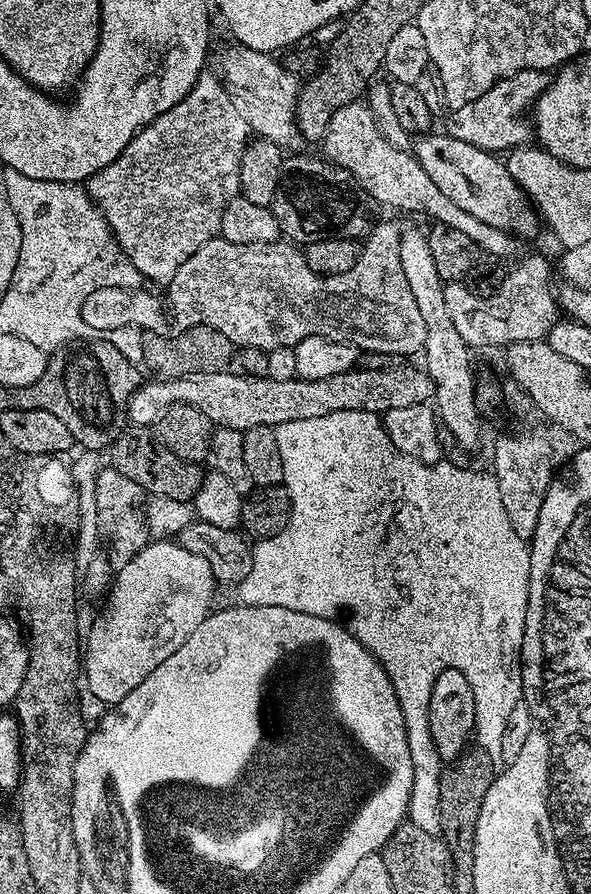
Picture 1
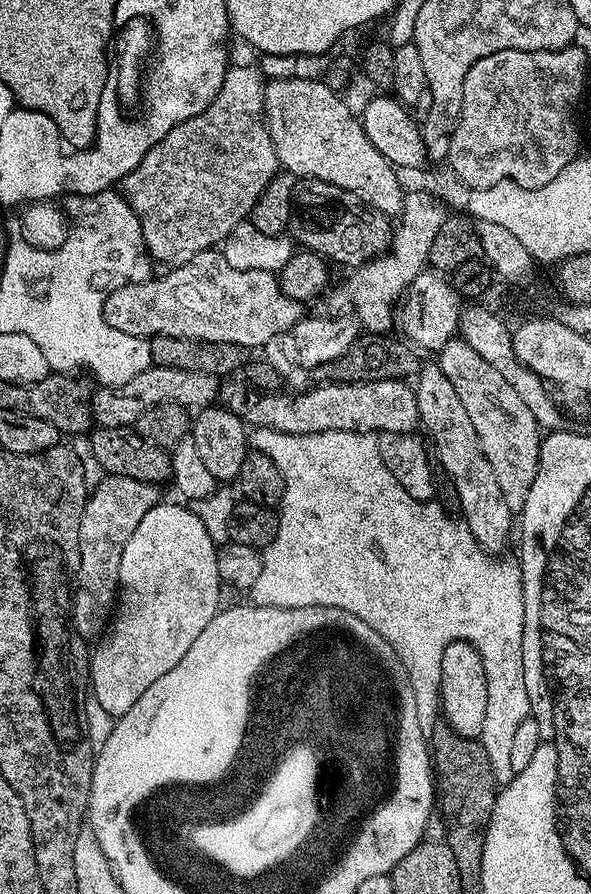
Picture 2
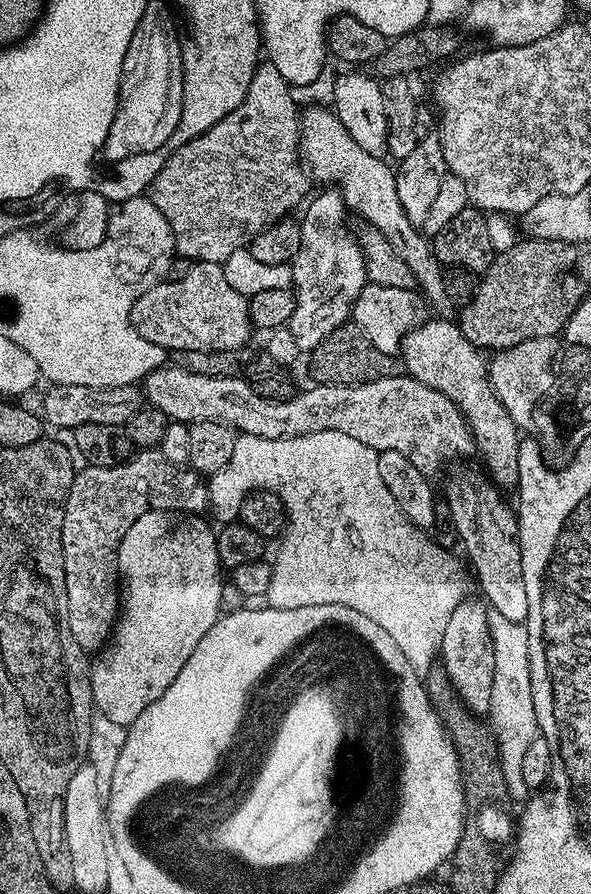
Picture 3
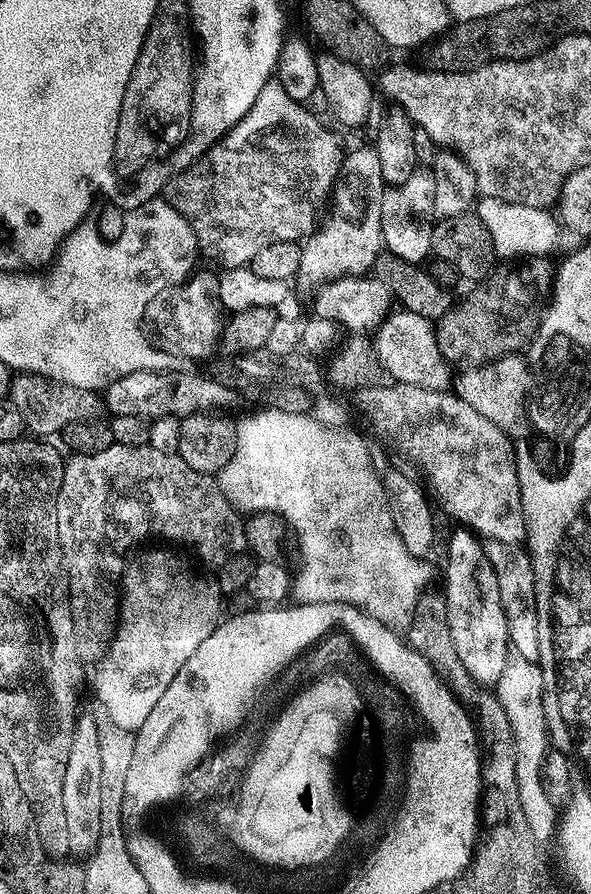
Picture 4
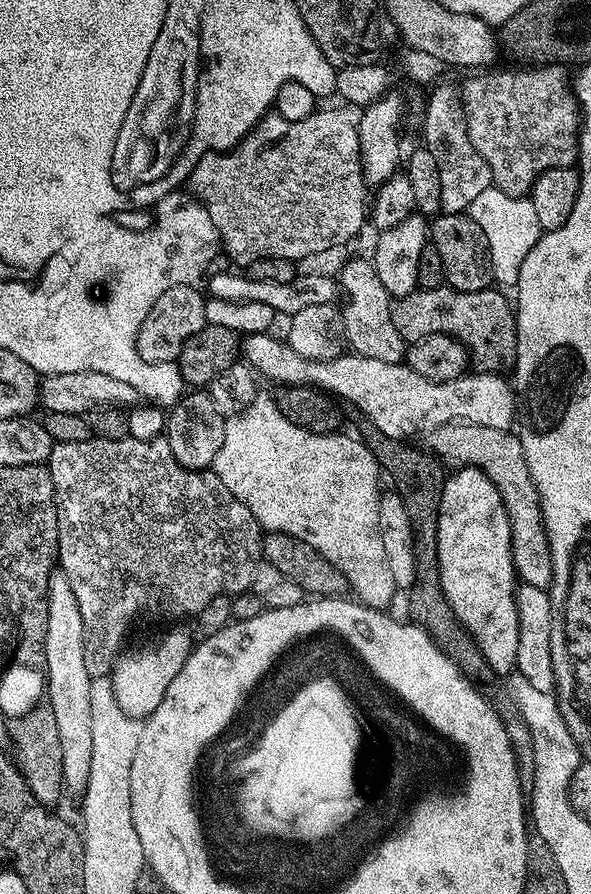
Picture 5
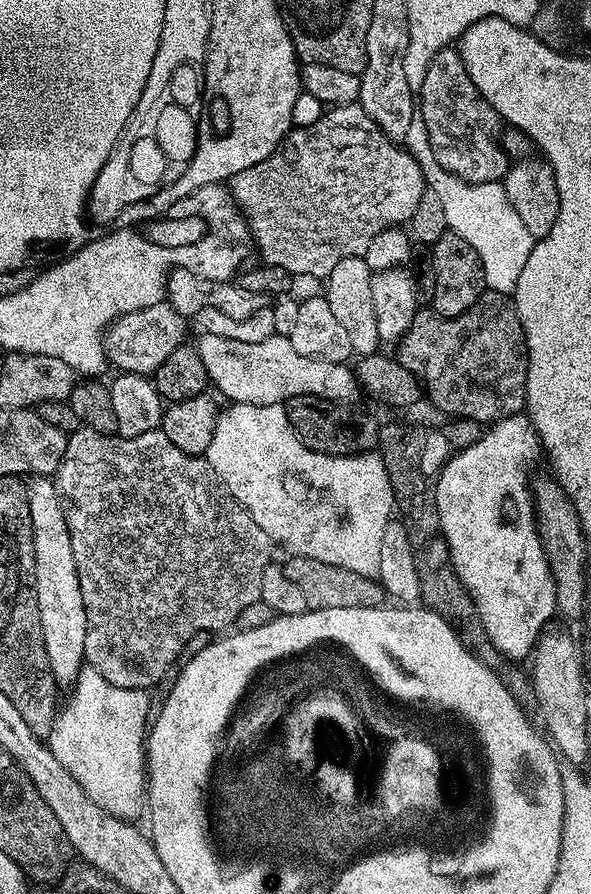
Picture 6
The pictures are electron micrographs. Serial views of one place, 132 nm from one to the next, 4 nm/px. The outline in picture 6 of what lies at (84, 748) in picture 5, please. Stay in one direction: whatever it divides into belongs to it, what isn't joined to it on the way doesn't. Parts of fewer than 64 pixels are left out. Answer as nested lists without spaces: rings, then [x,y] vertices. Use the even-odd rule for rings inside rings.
[[[29,476],[26,480],[32,541],[34,542],[34,582],[38,598],[38,614],[42,638],[46,646],[48,669],[57,685],[71,685],[85,663],[86,610],[82,606],[82,586],[78,586],[78,566],[74,562],[74,546],[66,526],[66,514],[56,489],[55,479]]]

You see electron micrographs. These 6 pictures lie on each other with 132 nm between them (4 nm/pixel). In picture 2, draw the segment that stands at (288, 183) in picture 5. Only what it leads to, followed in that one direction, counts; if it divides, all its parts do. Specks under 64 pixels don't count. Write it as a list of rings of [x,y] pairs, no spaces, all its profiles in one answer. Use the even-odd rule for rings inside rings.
[[[233,63],[214,102],[210,102],[202,114],[174,126],[166,138],[148,151],[140,165],[124,176],[122,195],[142,222],[144,246],[153,261],[160,263],[161,260],[167,266],[185,264],[190,258],[223,245],[230,230],[251,217],[256,199],[269,182],[277,179],[280,163],[264,120],[265,83],[258,69]]]

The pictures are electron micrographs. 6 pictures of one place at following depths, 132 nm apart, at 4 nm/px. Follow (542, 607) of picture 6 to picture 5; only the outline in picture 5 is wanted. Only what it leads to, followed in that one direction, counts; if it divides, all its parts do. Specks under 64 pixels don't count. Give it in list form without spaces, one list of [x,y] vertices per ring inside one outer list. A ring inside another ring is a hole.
[[[458,468],[445,479],[438,514],[438,562],[442,590],[482,650],[486,662],[504,678],[516,672],[518,658],[518,577],[512,561],[512,531],[502,494],[482,468]]]

